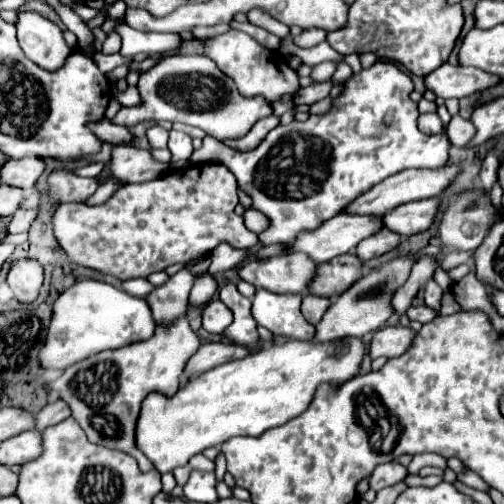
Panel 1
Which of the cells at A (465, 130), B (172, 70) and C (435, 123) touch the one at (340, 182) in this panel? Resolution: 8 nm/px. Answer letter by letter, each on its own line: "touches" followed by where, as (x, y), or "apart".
A: touches (448, 137)
B: touches (215, 138)
C: touches (425, 132)

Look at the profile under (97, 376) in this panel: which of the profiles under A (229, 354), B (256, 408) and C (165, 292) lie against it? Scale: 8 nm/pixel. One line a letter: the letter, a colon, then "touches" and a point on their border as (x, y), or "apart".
A: touches (188, 361)
B: touches (139, 418)
C: touches (172, 323)

